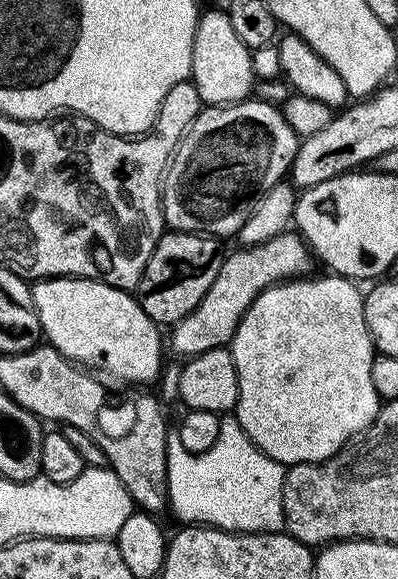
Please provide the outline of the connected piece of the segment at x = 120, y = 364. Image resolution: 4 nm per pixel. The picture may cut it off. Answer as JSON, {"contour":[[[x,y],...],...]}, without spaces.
{"contour":[[[72,276],[39,280],[32,289],[44,339],[67,360],[90,369],[106,368],[121,380],[138,380],[141,386],[160,374],[163,336],[161,340],[158,325],[126,289]]]}

